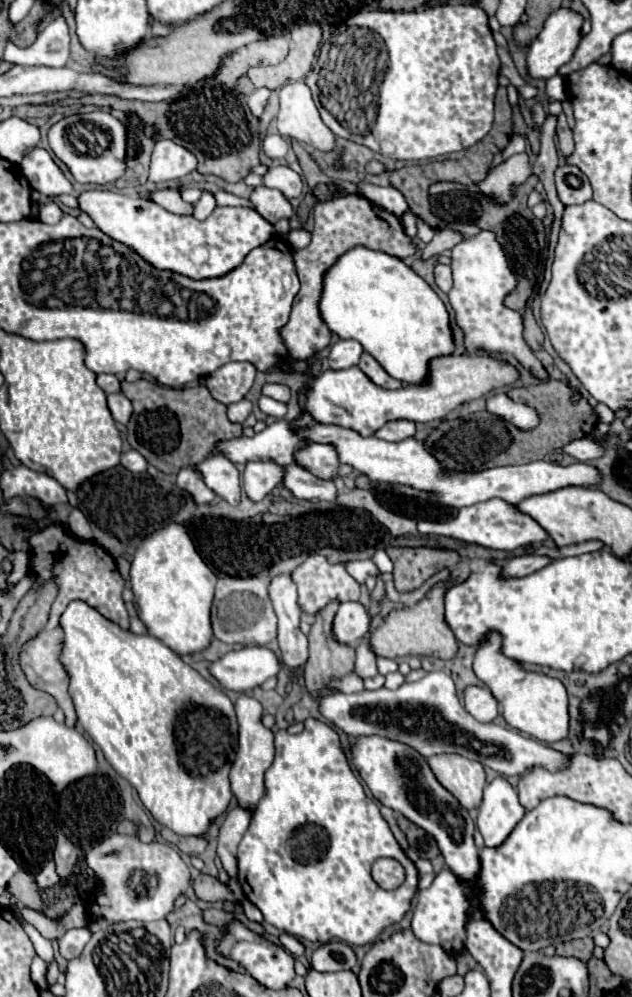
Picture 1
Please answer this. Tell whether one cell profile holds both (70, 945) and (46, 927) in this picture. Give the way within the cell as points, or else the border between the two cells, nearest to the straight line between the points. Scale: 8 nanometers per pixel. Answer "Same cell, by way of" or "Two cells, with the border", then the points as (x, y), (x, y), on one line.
Two cells, with the border (58, 940), (61, 939), (61, 937), (63, 937), (63, 935), (65, 935), (65, 933), (67, 933), (67, 931), (70, 931), (71, 929), (86, 927)

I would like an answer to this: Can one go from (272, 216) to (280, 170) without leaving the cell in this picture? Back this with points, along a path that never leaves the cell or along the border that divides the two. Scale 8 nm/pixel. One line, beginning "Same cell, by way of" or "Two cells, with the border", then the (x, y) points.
Two cells, with the border (263, 186), (269, 187), (269, 189), (280, 191), (283, 195), (285, 195), (285, 197), (288, 200), (293, 202)

